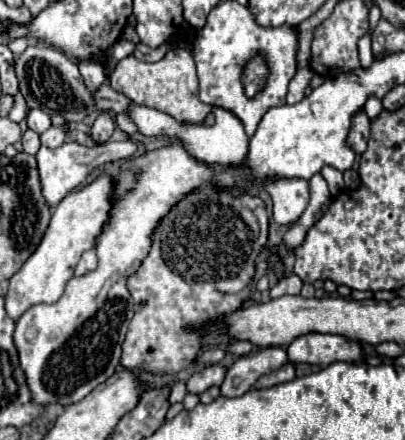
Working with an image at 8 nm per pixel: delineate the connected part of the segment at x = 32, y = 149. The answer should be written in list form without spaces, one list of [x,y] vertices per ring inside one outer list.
[[[27,129],[27,131],[23,133],[21,143],[23,143],[23,151],[29,153],[29,155],[35,155],[35,153],[39,151],[39,135],[37,135],[33,129]]]

